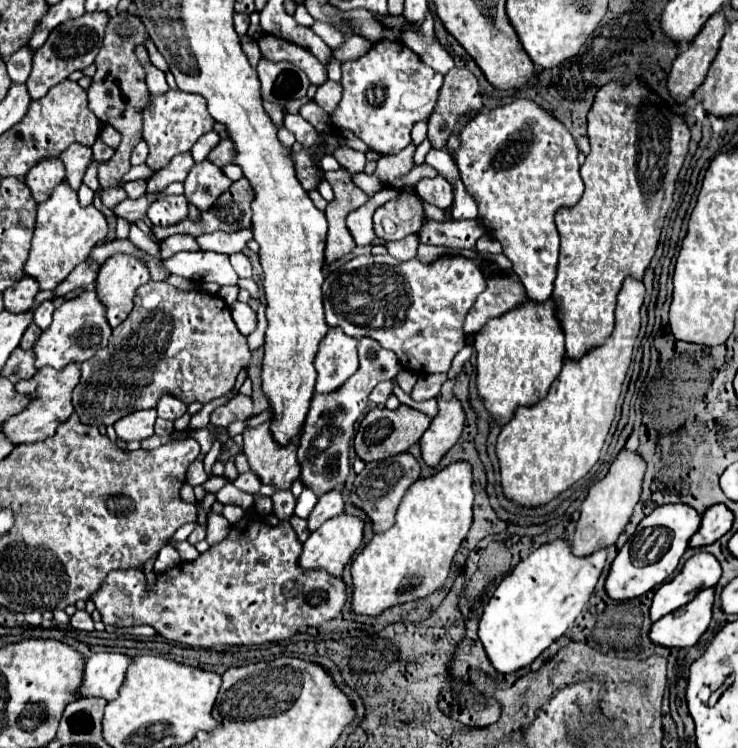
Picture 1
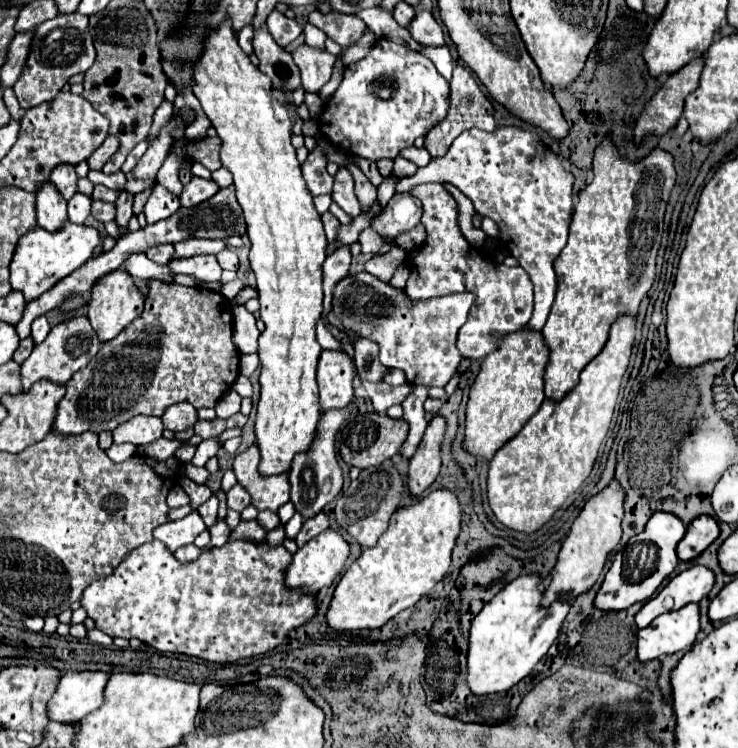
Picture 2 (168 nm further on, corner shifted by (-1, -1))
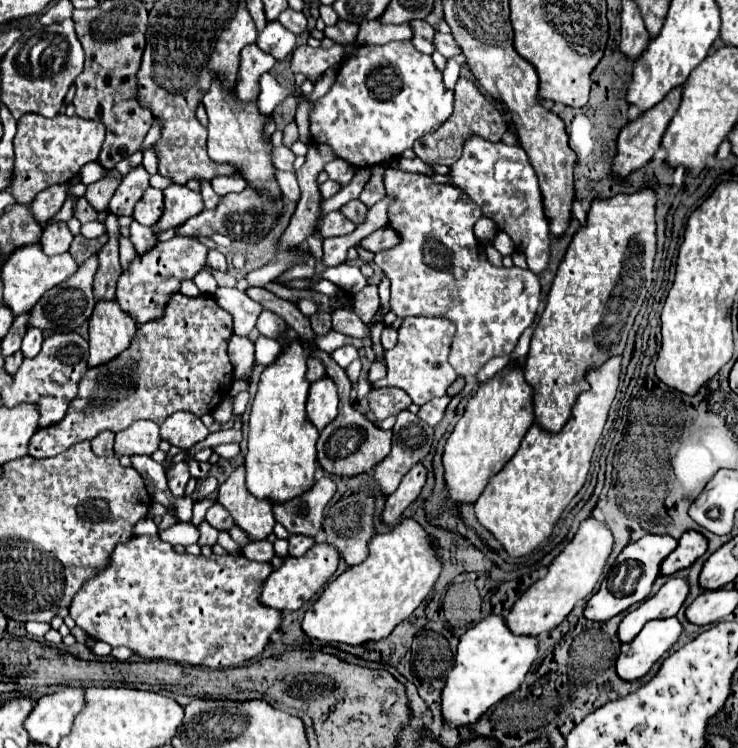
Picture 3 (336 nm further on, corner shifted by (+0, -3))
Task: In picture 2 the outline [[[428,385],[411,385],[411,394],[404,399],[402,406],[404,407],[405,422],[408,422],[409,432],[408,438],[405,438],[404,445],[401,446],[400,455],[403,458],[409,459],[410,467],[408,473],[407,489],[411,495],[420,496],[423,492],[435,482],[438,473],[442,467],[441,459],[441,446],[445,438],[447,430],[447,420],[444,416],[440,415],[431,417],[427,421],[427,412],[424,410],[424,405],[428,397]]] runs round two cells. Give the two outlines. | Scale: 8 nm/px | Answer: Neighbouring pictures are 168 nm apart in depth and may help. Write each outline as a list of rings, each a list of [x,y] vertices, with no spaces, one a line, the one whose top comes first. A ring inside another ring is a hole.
[[[411,385],[411,394],[401,404],[404,407],[402,418],[409,425],[408,438],[405,438],[404,445],[401,446],[399,453],[405,459],[412,458],[423,434],[426,433],[429,421],[426,419],[427,412],[424,410],[424,405],[429,398],[428,390],[430,388],[428,385]]]
[[[440,415],[431,417],[416,453],[409,459],[407,489],[420,496],[435,482],[442,467],[441,446],[447,430],[447,420]]]

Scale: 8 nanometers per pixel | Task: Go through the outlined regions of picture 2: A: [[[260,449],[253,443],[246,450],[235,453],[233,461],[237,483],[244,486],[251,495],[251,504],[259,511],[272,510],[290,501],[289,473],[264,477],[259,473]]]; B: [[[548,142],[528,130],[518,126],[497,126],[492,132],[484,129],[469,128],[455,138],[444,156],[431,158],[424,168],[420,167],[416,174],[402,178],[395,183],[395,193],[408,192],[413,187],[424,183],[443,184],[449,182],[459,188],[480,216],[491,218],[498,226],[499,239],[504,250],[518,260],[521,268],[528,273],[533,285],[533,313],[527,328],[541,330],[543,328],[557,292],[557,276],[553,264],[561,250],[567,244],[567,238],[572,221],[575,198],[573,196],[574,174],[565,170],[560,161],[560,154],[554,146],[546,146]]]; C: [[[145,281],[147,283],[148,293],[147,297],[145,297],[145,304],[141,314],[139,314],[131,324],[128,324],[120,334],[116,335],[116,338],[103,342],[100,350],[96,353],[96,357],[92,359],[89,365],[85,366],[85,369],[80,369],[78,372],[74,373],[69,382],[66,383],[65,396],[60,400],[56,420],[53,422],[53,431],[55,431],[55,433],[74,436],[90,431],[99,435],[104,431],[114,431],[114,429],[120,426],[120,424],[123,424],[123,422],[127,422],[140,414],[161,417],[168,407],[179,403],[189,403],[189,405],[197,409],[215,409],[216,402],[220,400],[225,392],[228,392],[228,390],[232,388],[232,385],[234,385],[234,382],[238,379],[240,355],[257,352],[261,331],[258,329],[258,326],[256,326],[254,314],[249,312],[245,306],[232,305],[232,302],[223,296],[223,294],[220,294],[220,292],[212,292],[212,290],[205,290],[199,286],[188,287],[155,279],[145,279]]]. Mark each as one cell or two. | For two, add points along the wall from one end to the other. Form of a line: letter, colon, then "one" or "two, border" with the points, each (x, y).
A: one
B: one
C: two, border (233, 305), (231, 310), (232, 341), (241, 353)

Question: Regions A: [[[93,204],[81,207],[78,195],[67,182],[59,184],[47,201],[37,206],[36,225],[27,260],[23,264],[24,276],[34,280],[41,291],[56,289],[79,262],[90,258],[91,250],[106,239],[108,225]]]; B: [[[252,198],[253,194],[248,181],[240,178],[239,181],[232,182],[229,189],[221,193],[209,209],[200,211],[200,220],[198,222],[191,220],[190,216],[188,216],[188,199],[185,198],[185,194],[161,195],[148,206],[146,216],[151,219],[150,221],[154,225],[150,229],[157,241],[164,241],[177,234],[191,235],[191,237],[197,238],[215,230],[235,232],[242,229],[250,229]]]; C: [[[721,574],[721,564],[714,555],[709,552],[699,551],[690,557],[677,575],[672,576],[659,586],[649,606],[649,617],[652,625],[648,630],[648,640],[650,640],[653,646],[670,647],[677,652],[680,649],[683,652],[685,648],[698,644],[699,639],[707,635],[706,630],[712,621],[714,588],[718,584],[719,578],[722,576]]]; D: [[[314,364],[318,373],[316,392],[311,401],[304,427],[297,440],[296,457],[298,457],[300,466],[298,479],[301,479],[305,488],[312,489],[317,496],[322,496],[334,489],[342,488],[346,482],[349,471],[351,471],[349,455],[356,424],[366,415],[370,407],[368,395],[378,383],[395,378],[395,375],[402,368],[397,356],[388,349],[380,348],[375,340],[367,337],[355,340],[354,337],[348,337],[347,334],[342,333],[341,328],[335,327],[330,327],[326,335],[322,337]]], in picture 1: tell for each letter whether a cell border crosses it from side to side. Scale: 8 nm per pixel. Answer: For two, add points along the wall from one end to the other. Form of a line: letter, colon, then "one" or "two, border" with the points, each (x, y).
A: one
B: two, border (188, 216), (170, 225), (162, 226), (156, 224), (154, 226)
C: two, border (713, 588), (702, 588), (686, 603), (652, 622)
D: two, border (357, 340), (358, 364), (352, 375), (336, 391), (315, 393)

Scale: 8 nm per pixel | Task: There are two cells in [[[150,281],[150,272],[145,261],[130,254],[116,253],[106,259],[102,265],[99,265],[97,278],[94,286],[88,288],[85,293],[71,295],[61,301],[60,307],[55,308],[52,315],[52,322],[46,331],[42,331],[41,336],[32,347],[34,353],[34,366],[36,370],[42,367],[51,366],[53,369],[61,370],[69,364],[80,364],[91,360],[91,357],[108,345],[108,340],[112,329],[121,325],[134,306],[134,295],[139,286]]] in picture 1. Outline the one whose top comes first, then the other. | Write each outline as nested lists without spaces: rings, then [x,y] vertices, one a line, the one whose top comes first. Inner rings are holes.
[[[116,253],[99,265],[93,290],[100,304],[104,305],[105,318],[112,329],[121,325],[134,306],[134,295],[139,286],[150,281],[150,272],[145,261],[130,254]]]
[[[93,287],[81,295],[71,295],[61,301],[58,309],[55,308],[50,327],[42,331],[35,346],[32,347],[35,369],[51,366],[53,369],[61,370],[69,364],[80,364],[91,360],[99,349],[108,345],[111,332],[112,328],[105,318],[104,305],[100,304]]]

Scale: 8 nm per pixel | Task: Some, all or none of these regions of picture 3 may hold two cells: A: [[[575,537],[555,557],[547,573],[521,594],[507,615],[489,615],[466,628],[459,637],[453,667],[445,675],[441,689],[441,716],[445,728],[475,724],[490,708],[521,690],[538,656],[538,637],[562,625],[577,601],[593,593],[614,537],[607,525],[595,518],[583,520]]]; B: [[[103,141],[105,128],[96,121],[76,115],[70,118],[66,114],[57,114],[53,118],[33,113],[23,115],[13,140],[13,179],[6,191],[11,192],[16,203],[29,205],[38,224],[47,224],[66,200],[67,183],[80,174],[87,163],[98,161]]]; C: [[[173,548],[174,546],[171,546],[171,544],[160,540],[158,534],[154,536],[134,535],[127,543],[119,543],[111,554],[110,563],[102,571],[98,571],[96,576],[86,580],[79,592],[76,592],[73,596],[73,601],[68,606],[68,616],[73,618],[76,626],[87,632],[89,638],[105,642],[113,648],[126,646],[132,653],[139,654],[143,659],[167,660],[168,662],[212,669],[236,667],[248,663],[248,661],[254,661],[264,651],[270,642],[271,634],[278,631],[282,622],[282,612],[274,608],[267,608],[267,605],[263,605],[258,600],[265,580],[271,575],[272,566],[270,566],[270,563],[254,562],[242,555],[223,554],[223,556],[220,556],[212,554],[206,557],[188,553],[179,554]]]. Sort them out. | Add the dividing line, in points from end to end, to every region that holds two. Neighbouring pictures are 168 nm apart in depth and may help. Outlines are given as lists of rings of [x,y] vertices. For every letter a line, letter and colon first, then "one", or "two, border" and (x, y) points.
A: two, border (504, 615), (503, 620), (512, 633), (537, 637)
B: two, border (66, 183), (55, 183), (43, 189), (29, 205)
C: one

